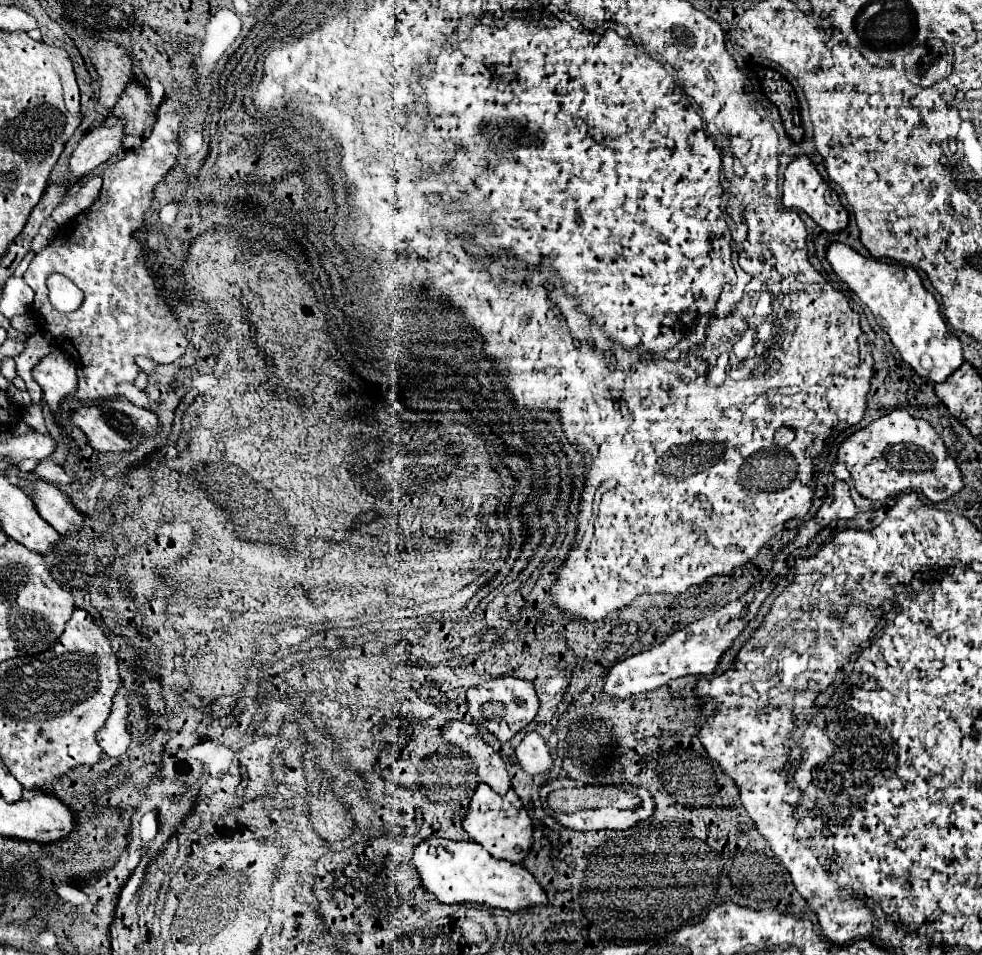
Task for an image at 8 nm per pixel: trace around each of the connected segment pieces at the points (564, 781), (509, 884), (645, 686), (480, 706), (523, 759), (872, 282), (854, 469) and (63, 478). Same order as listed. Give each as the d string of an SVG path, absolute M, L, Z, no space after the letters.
M557 777L557 779L549 781L545 787L541 787L541 801L543 801L543 807L547 807L547 797L549 797L551 791L555 791L555 789L559 789L559 787L581 787L581 785L585 785L585 783L573 781L573 779L569 779L569 777Z
M427 839L413 849L413 865L417 867L425 889L433 893L441 903L473 901L511 913L547 905L547 895L543 887L523 865L499 861L473 841L461 843L447 839Z
M751 587L739 601L729 603L723 609L715 611L713 615L697 620L685 629L673 633L665 643L617 663L607 675L605 693L623 699L623 697L631 697L631 695L639 695L639 693L657 689L657 687L669 683L671 679L679 679L685 675L711 675L717 669L717 663L721 661L725 651L737 639L737 635L743 629L747 629L751 619L755 619L757 611L765 599L767 597L755 597L753 587Z
M499 677L489 683L481 683L479 687L471 687L467 691L467 703L471 719L485 725L499 741L513 739L521 729L525 729L539 711L539 697L535 691L535 685L525 679L517 677Z
M535 731L529 733L517 747L517 759L519 759L521 767L531 775L547 773L553 767L553 757L551 757L543 737L537 735Z
M831 243L827 249L827 261L837 277L845 281L871 309L877 323L887 331L901 359L909 363L919 377L933 383L943 383L965 361L961 341L947 329L939 303L923 287L921 277L913 267L867 259L843 243Z
M893 411L869 427L859 429L855 437L841 443L837 461L847 465L857 493L871 501L885 503L889 495L917 491L941 503L963 489L961 469L949 455L939 433L925 419L915 419L907 411Z
M51 457L43 459L43 461L33 469L33 473L35 473L39 479L43 479L43 481L47 481L47 483L55 483L55 485L69 485L69 483L73 481L73 475L65 473L61 465L55 465L55 463L51 461Z

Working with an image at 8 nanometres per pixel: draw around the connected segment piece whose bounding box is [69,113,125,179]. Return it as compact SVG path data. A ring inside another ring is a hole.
M111 113L99 127L89 131L69 159L71 177L81 179L97 165L111 159L123 143L125 137L123 129L125 129L125 121Z

